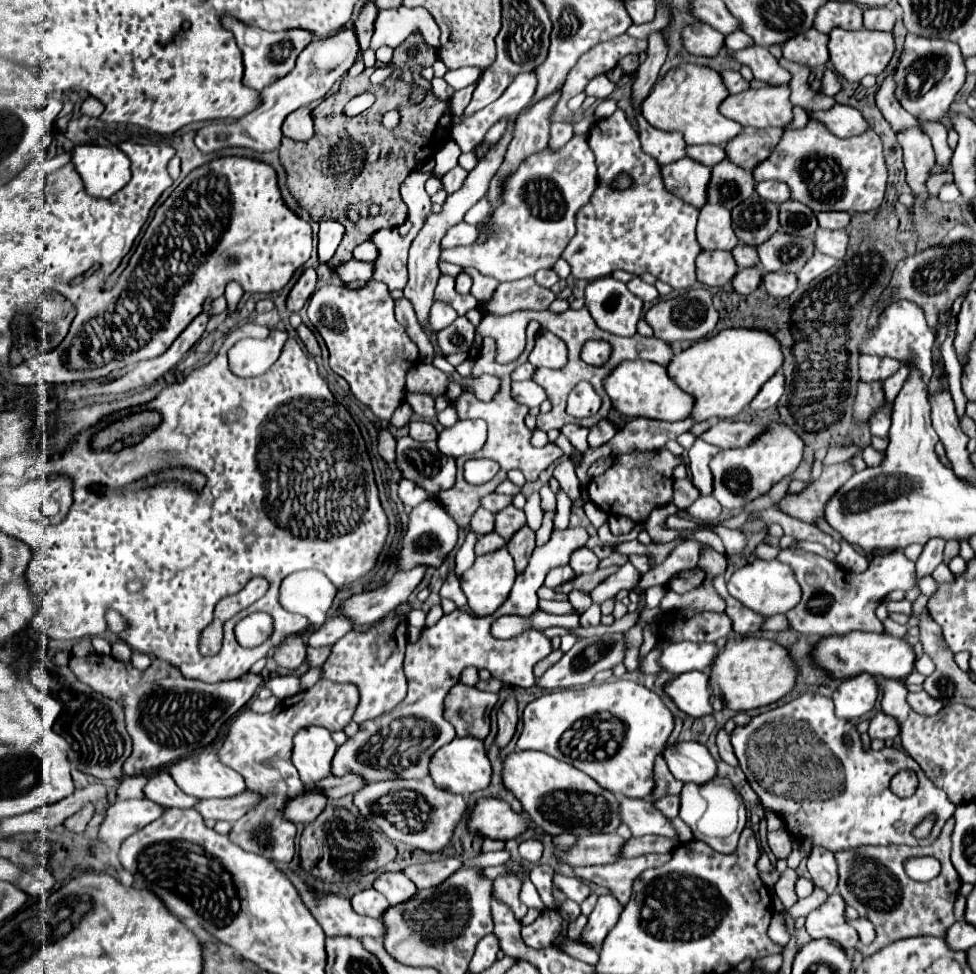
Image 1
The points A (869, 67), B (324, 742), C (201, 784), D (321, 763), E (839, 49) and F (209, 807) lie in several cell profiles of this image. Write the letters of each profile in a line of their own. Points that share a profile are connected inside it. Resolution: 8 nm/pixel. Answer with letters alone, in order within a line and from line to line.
A E
B D
C
F

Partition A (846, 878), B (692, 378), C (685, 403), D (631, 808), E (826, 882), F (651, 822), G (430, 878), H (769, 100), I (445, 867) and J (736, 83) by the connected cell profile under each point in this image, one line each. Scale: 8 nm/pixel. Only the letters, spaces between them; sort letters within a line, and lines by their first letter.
A
B
C
D F
E
G I
H
J

